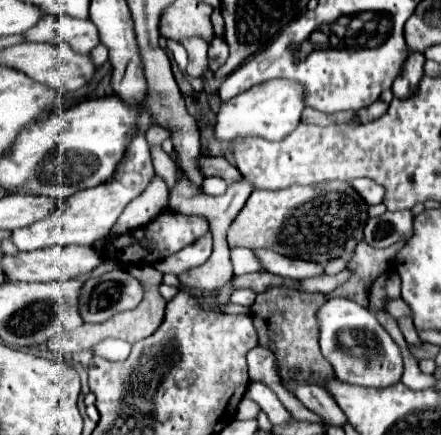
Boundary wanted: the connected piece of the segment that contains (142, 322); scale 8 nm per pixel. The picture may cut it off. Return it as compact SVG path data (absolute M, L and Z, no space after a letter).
M137 267L137 269L129 269L129 273L137 279L143 281L143 285L147 287L145 289L145 301L139 303L137 309L133 311L123 311L123 313L117 313L113 315L111 319L103 321L103 323L85 323L77 333L77 343L83 343L83 347L93 347L95 343L103 341L103 339L109 339L109 337L115 337L115 339L123 339L127 343L135 343L135 341L141 341L145 337L149 337L153 331L157 331L157 327L161 325L163 321L163 311L165 311L165 299L157 293L157 283L161 283L161 273L155 271L155 269L149 269L149 267Z

